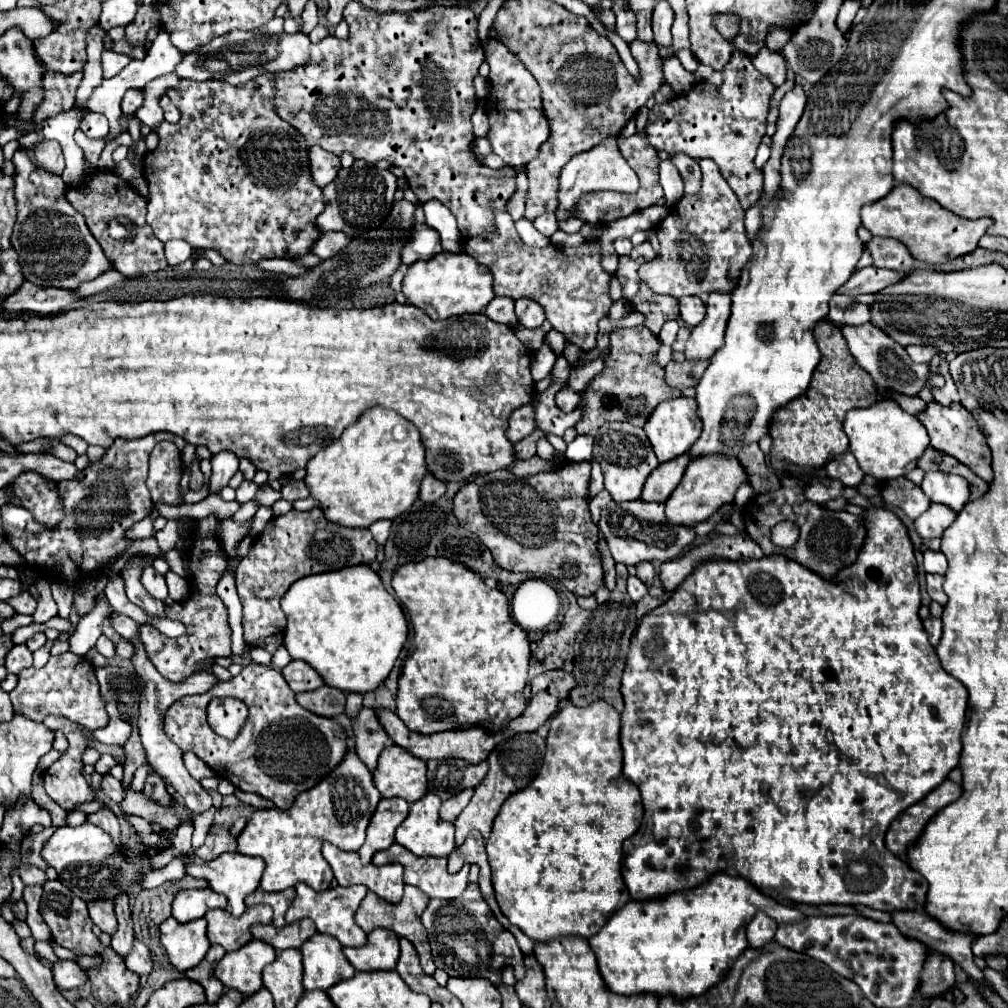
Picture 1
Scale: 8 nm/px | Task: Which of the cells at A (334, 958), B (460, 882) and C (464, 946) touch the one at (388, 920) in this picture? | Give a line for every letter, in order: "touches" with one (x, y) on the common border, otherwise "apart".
A: apart
B: touches (419, 889)
C: touches (428, 935)

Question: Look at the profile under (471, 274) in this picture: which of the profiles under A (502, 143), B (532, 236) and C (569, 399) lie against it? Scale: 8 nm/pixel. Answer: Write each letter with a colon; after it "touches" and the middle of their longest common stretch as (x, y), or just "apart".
A: apart
B: apart
C: apart

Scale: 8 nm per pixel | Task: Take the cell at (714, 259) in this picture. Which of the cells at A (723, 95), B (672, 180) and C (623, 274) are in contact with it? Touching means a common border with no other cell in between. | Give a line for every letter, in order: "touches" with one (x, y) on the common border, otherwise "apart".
A: touches (725, 179)
B: touches (678, 200)
C: touches (647, 283)

